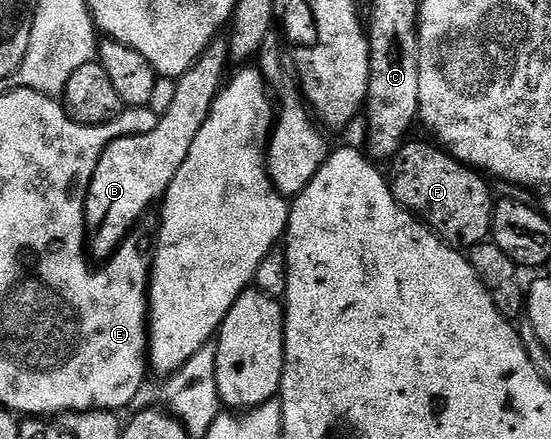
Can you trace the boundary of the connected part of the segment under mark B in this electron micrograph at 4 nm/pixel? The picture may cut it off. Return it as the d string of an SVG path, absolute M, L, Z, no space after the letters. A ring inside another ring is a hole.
M219 36L204 48L192 68L177 79L172 108L159 117L152 132L124 136L104 148L86 197L86 245L95 259L105 260L114 255L118 245L141 223L138 221L142 214L165 199L172 180L176 180L176 172L180 172L188 157L192 140L196 140L196 132L200 132L204 120L208 120L208 112L212 112L212 104L228 78L226 66L230 65L229 41Z

